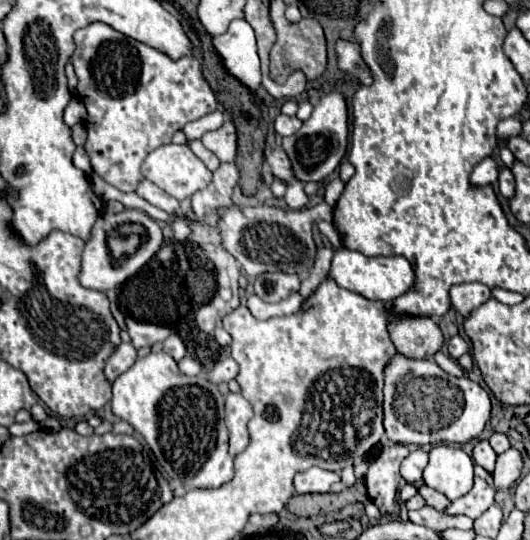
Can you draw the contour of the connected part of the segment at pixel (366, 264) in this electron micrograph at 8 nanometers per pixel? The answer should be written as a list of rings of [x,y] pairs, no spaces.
[[[339,247],[333,255],[329,277],[335,279],[335,283],[343,289],[355,291],[367,299],[375,301],[387,301],[391,303],[399,295],[407,293],[415,283],[413,267],[405,257],[365,257],[359,251],[351,251],[345,247]]]

